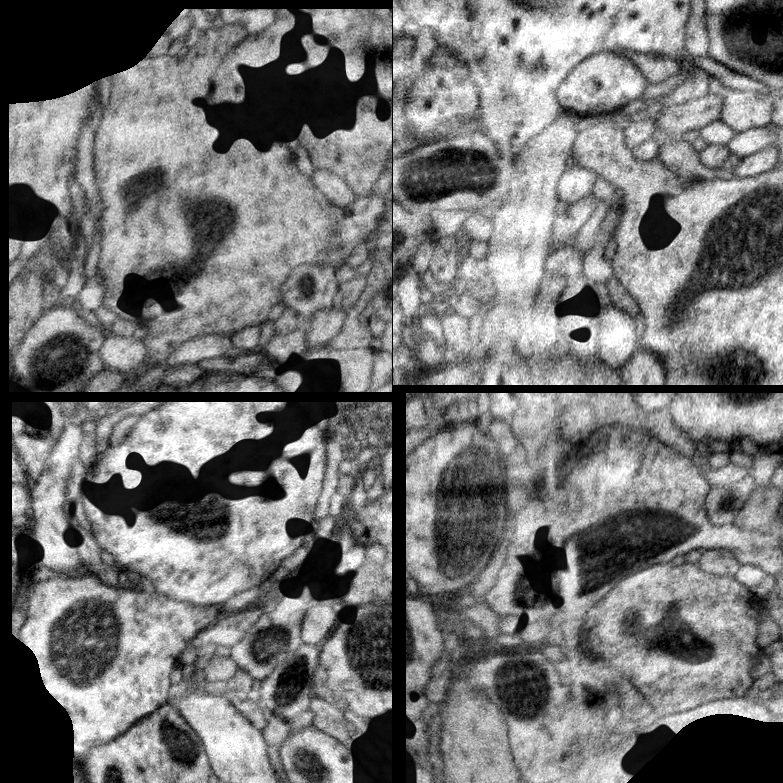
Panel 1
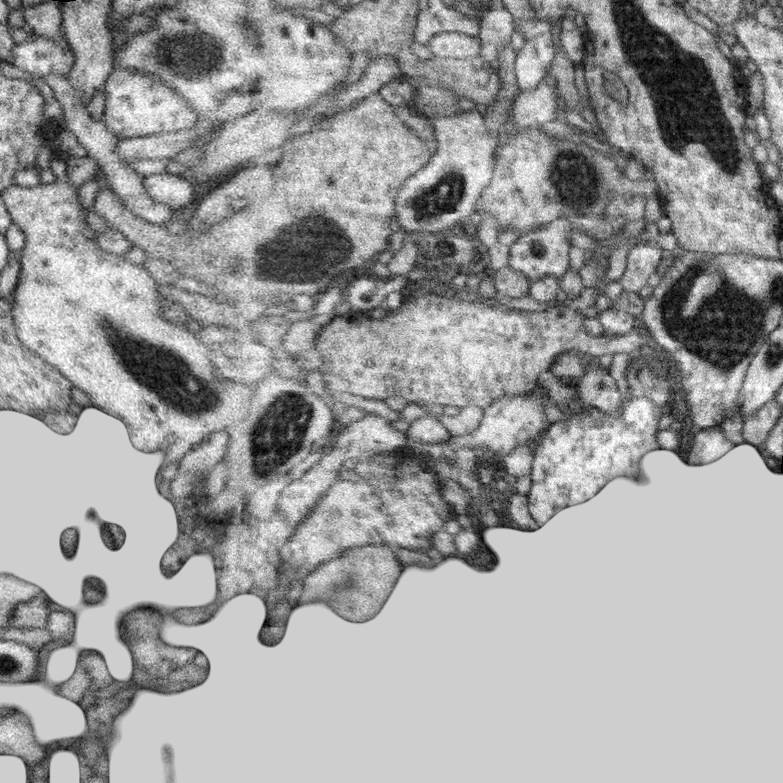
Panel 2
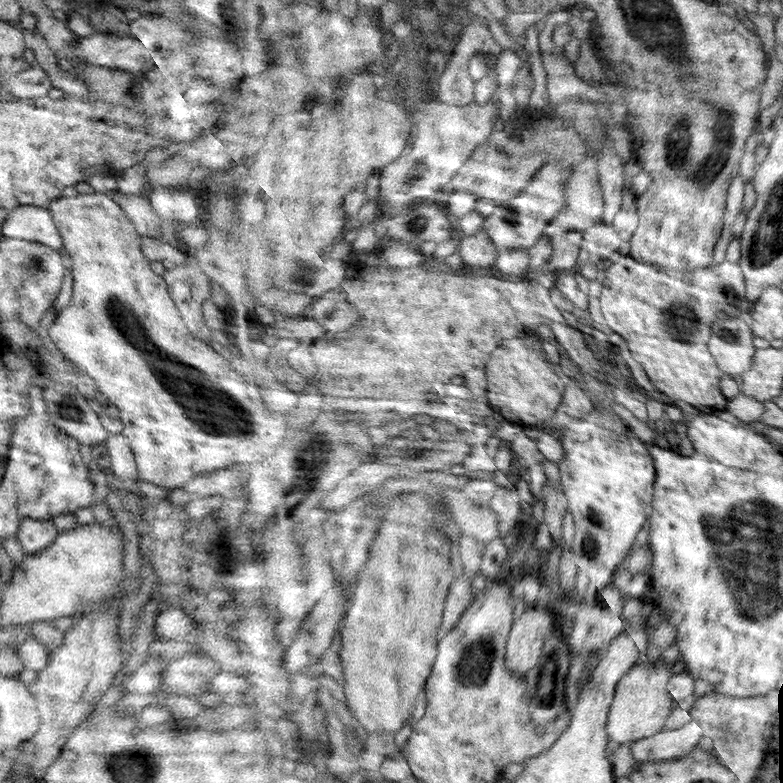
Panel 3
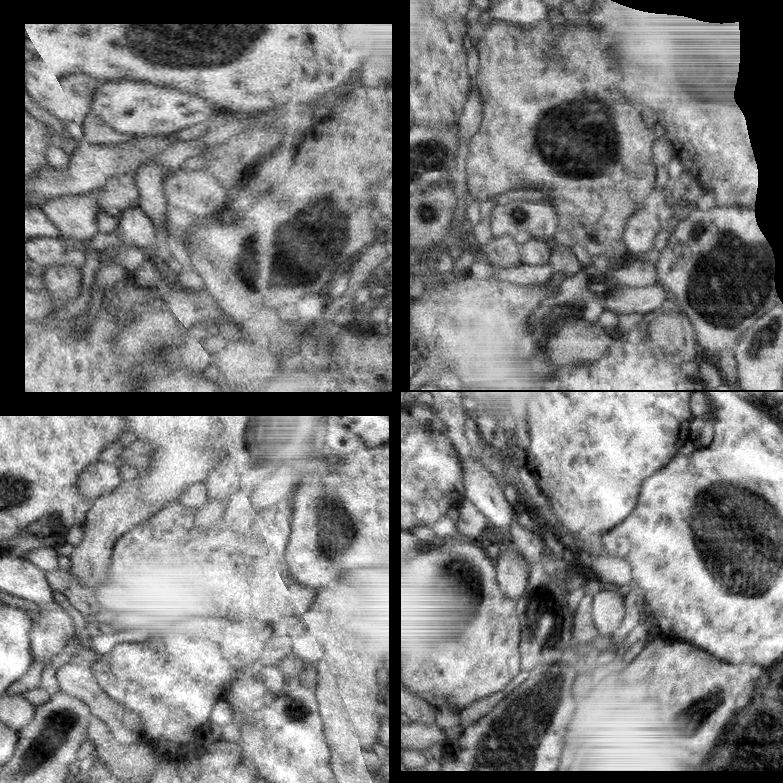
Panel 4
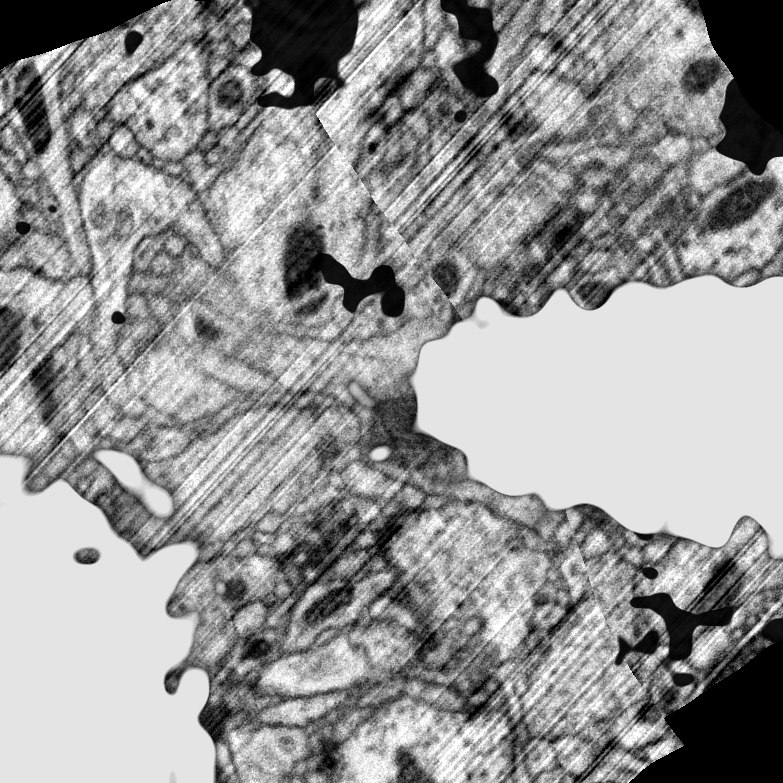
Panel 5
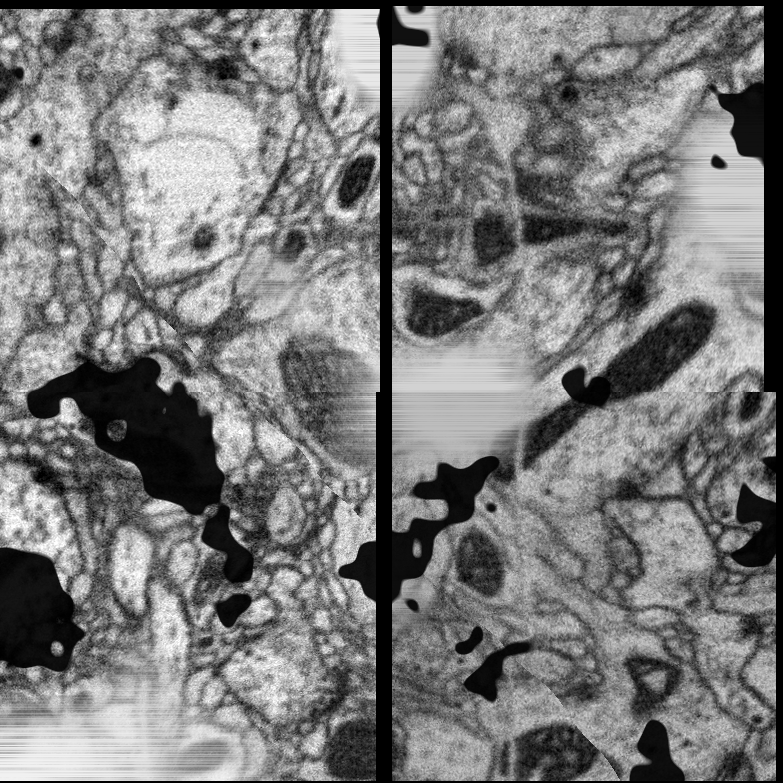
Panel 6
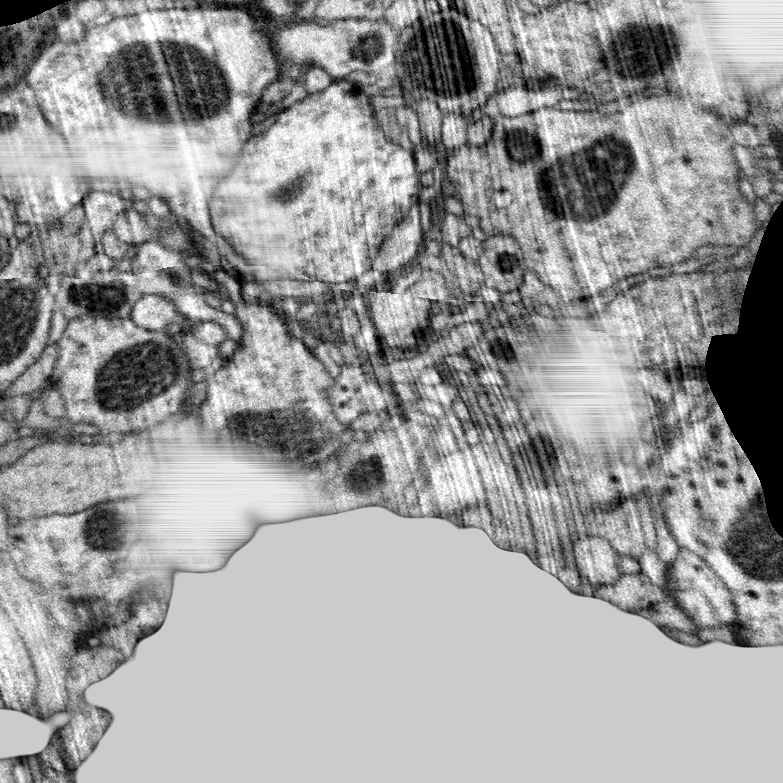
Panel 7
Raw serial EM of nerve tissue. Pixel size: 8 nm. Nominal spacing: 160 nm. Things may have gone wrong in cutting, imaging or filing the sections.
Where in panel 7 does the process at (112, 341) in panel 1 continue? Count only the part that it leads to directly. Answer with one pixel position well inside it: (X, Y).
(453, 131)

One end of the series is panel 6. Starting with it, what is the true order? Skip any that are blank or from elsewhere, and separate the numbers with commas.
6, 5, 3, 2, 4, 7, 1

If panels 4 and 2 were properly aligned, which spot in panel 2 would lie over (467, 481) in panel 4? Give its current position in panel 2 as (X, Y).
(466, 508)

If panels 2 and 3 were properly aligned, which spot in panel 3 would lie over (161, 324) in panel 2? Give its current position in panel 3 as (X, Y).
(186, 341)

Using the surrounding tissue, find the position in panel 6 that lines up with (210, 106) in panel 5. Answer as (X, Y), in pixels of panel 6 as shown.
(735, 448)

